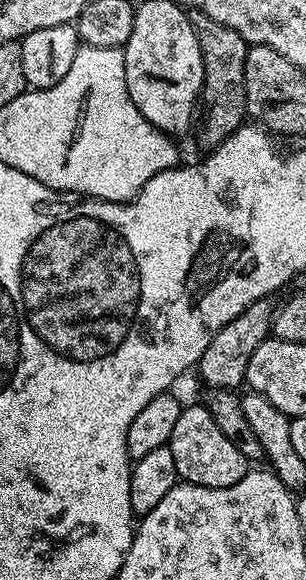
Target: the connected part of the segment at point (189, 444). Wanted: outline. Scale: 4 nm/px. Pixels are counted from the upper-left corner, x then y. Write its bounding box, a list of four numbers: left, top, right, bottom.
[168,406,247,489]

